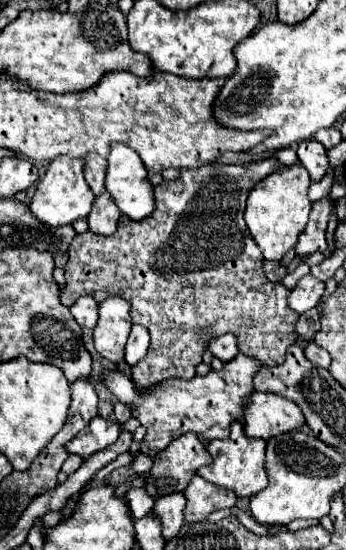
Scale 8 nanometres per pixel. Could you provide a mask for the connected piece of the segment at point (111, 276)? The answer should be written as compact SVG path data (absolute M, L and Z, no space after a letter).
M276 157L248 165L206 165L194 171L182 169L176 179L154 185L156 209L146 219L132 221L120 217L114 235L102 237L86 231L76 235L70 243L68 263L64 267L66 289L62 289L62 303L70 307L82 295L90 295L96 301L104 301L108 295L120 295L132 305L132 321L144 325L150 333L148 355L132 367L132 379L140 391L170 377L194 377L194 367L202 361L202 351L208 347L208 341L224 333L232 333L238 339L240 353L270 367L282 365L286 349L298 341L298 335L294 333L298 315L286 305L290 289L266 279L262 271L262 251L244 223L248 191L280 169L284 169L284 165L280 165Z

